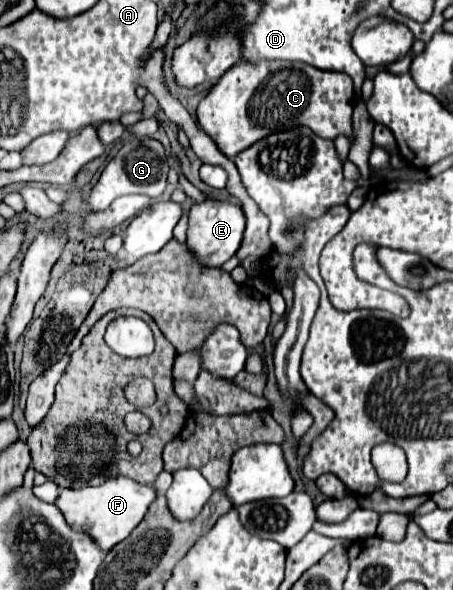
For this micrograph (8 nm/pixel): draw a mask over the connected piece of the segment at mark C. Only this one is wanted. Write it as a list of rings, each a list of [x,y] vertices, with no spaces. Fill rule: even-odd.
[[[240,60],[200,102],[198,126],[214,140],[226,158],[234,160],[238,152],[246,150],[260,138],[292,126],[308,126],[314,134],[330,140],[338,134],[348,134],[352,138],[350,118],[354,100],[352,80],[344,72],[318,70],[302,62],[262,60],[258,64],[250,64]]]

